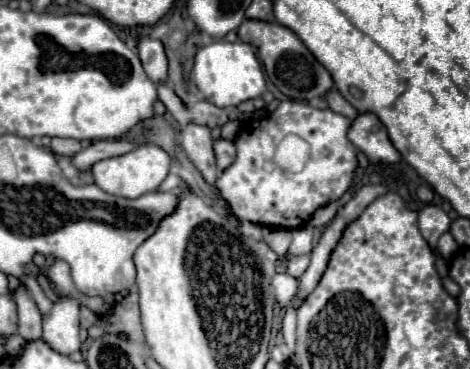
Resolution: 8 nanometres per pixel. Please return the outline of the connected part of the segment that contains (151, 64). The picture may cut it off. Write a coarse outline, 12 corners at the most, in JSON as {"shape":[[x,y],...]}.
{"shape":[[140,38],[138,52],[154,84],[168,78],[164,46],[152,38]]}

